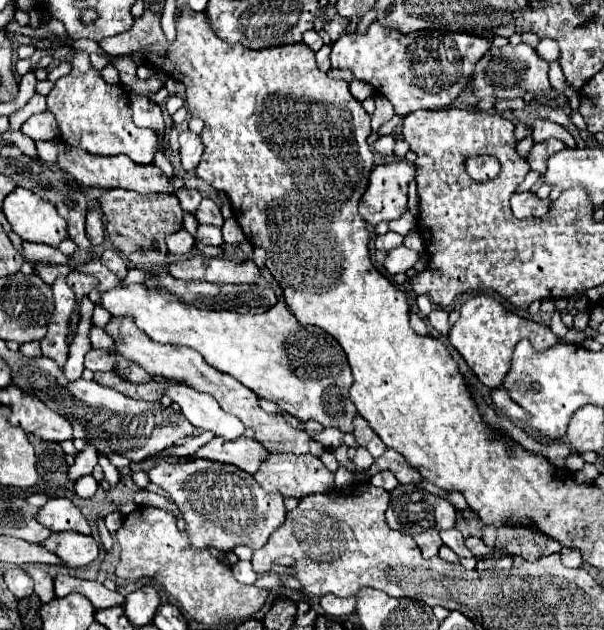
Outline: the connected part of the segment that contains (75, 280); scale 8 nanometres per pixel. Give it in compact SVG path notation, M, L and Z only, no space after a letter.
M73 268L73 270L71 270L71 274L67 276L67 282L69 282L69 286L75 290L77 302L79 302L79 298L83 298L85 294L89 294L93 286L97 286L97 278L79 272L79 268Z

